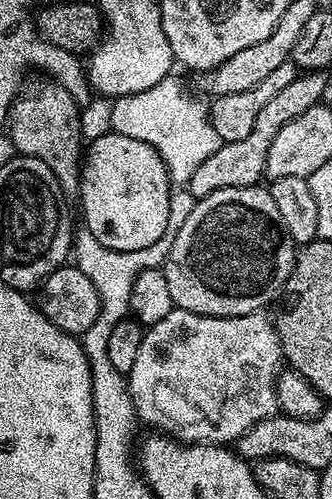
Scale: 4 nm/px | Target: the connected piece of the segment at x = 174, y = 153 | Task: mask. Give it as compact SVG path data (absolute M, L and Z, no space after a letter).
M175 76L163 78L152 88L116 98L110 106L110 129L154 147L162 156L174 183L188 183L202 161L222 145L212 126L210 103L202 95L191 94Z

